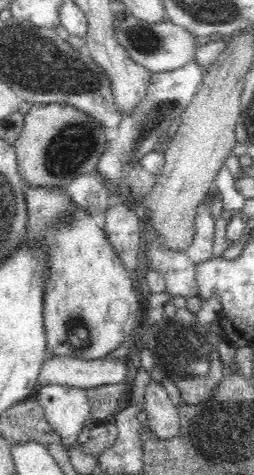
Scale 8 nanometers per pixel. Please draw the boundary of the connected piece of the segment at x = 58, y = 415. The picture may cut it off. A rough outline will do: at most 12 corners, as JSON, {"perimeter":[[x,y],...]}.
{"perimeter":[[36,389],[63,448],[90,419],[85,389]]}

